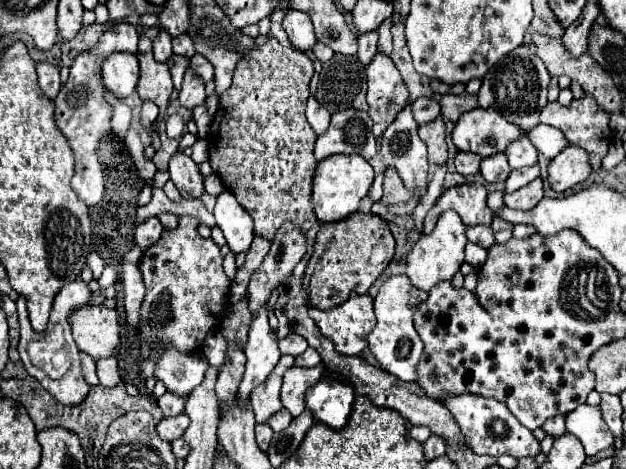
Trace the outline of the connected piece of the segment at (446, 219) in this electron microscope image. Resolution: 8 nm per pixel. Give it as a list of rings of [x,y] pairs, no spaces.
[[[448,210],[448,212],[440,214],[436,228],[430,234],[424,234],[412,246],[412,250],[406,258],[406,276],[410,278],[410,282],[416,288],[422,288],[428,292],[436,282],[450,280],[454,276],[454,272],[464,262],[464,246],[466,246],[466,234],[464,232],[466,232],[466,226],[460,222],[458,214]]]

